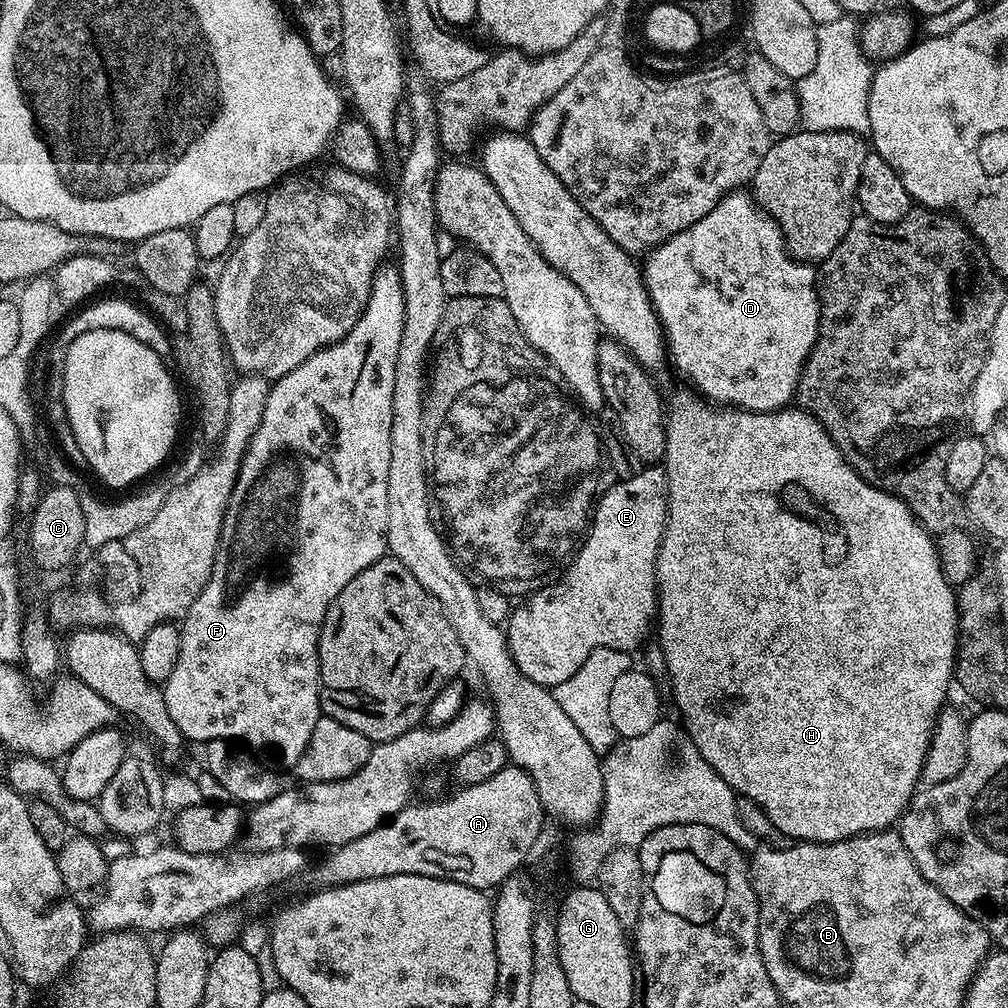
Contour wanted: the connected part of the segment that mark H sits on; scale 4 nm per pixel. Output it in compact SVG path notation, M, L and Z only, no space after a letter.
M695 391L680 392L672 400L666 412L665 454L662 457L662 467L668 478L668 524L664 528L664 537L660 543L660 553L656 559L656 590L658 593L658 632L660 628L660 643L658 648L664 654L666 676L672 679L672 696L676 699L676 708L684 719L683 731L687 739L698 746L700 757L736 792L737 797L750 798L770 818L773 829L781 832L792 842L807 842L809 844L833 844L839 840L849 840L854 834L883 832L886 826L892 826L908 811L908 803L918 791L921 783L920 775L926 758L926 750L930 746L932 731L936 725L936 715L945 707L948 687L953 687L956 670L956 650L960 635L960 610L956 607L957 589L944 576L940 559L936 553L936 541L933 533L927 532L916 515L908 509L904 500L883 492L868 484L846 462L846 458L838 450L830 434L816 419L799 406L779 408L777 412L748 412L744 408L731 406L710 406L709 401Z

